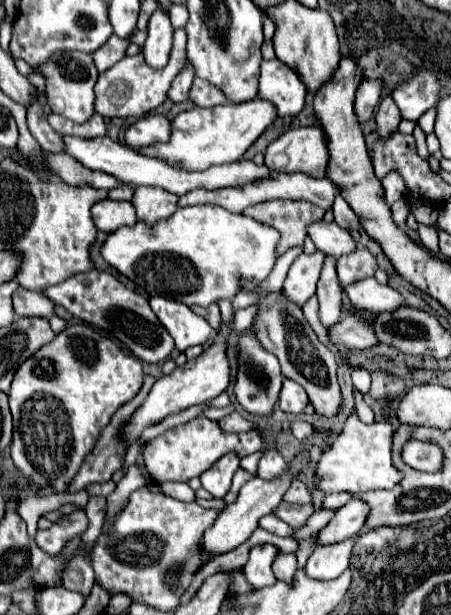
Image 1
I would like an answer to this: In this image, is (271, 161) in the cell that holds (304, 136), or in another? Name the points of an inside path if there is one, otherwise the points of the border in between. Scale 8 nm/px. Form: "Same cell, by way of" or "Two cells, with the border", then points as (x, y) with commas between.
Same cell, by way of (293, 135), (275, 149)

